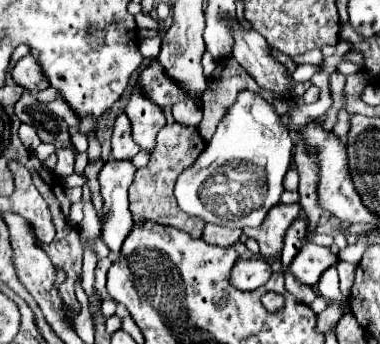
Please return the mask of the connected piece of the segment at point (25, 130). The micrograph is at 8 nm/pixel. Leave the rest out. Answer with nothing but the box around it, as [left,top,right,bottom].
[18,123,41,149]

